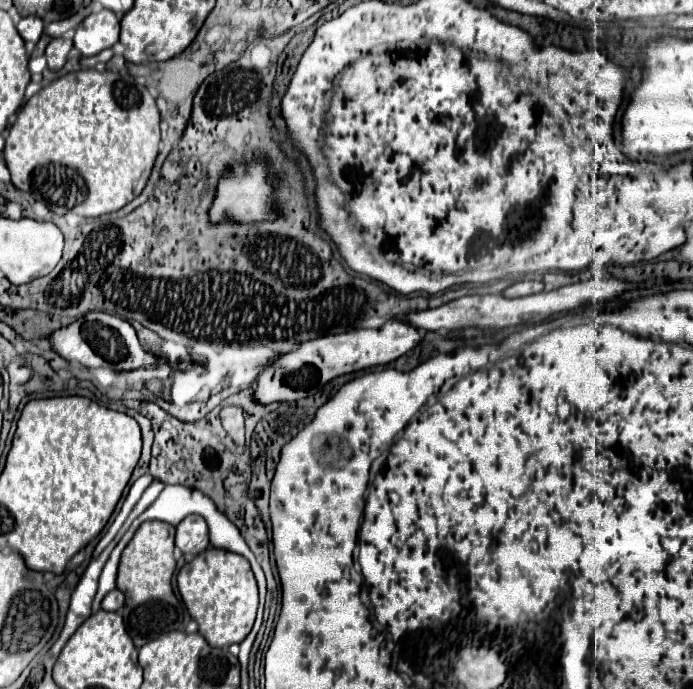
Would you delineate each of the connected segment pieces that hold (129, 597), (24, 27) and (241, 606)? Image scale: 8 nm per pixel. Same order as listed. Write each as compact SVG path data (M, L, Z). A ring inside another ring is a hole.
M158 520L144 522L124 548L118 568L118 590L126 594L126 604L120 612L136 648L142 648L146 642L158 638L164 632L182 630L184 608L172 590L174 570L174 526Z
M28 16L28 18L22 18L18 24L16 24L20 36L28 42L28 44L36 44L44 32L44 24L38 16Z
M218 548L204 550L178 572L178 590L190 616L200 626L200 634L214 648L238 644L250 634L256 620L258 586L244 556Z

